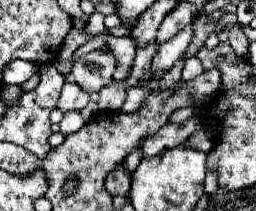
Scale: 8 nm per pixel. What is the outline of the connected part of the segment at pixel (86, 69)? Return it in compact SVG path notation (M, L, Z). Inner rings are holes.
M90 52L84 54L74 66L72 66L72 76L74 82L84 88L88 94L90 92L100 92L106 84L112 82L114 74L114 58L102 52Z

